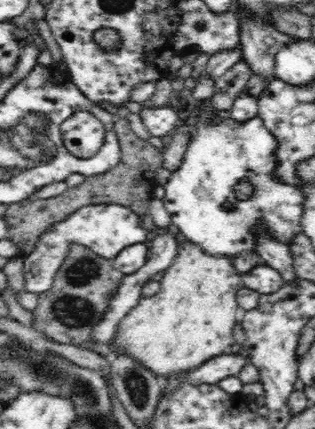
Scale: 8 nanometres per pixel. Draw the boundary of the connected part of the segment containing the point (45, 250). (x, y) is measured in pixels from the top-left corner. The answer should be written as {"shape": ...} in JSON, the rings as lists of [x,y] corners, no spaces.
{"shape":[[[108,203],[103,205],[86,205],[81,209],[75,210],[69,214],[63,221],[55,223],[51,229],[47,229],[32,252],[23,256],[23,272],[24,272],[24,291],[31,293],[41,293],[51,289],[56,274],[69,253],[71,243],[84,245],[93,253],[105,258],[113,259],[119,253],[130,245],[135,243],[143,243],[147,239],[147,229],[138,213],[127,209],[127,206],[118,203]]]}

